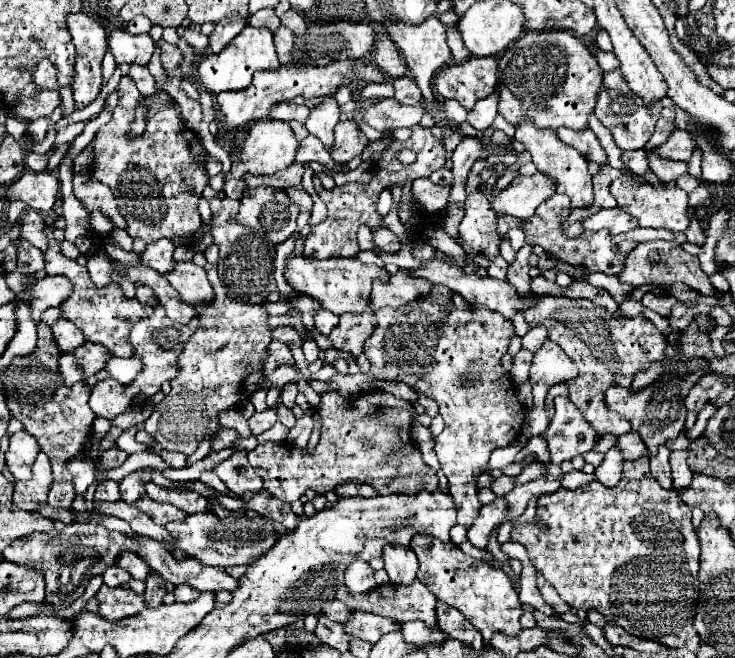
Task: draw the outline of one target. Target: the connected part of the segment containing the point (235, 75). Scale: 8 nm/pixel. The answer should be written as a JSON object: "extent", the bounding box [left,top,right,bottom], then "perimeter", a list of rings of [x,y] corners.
{"extent":[197,25,281,93],"perimeter":[[[247,25],[219,55],[209,55],[199,63],[199,71],[197,71],[197,79],[201,83],[203,89],[213,91],[213,93],[221,93],[221,91],[239,91],[245,89],[255,71],[277,71],[281,65],[277,61],[277,53],[275,53],[275,43],[273,43],[273,33],[265,27],[251,27]]]}

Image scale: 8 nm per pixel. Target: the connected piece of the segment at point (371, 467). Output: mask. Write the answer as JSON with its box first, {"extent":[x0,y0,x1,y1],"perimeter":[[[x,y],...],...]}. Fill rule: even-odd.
{"extent":[249,391,437,503],"perimeter":[[[331,391],[321,396],[321,401],[316,409],[316,413],[321,420],[321,434],[319,443],[311,455],[303,457],[299,447],[279,447],[277,443],[259,443],[253,451],[249,451],[249,457],[261,457],[253,461],[253,469],[265,483],[265,491],[275,495],[277,499],[283,499],[285,503],[297,501],[307,489],[327,493],[333,491],[335,485],[343,481],[357,481],[357,483],[369,483],[379,495],[387,493],[419,493],[423,489],[435,491],[437,489],[437,471],[431,469],[427,463],[421,459],[419,447],[411,439],[411,423],[417,415],[411,403],[403,407],[385,407],[385,405],[375,405],[373,399],[385,399],[391,397],[385,391],[367,391],[361,393],[357,399],[345,399],[337,391]]]}

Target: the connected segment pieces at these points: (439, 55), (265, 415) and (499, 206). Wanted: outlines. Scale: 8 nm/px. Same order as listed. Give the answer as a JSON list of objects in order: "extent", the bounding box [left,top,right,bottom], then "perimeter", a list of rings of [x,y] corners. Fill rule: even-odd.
[{"extent":[387,17,453,109],"perimeter":[[[431,17],[427,19],[425,23],[417,25],[417,27],[411,27],[411,25],[403,25],[403,23],[387,23],[387,33],[391,35],[391,39],[397,43],[401,55],[405,57],[405,63],[415,79],[415,83],[419,85],[421,93],[423,93],[423,99],[425,99],[425,105],[427,107],[433,107],[437,109],[441,103],[437,101],[437,97],[433,95],[431,91],[431,79],[433,75],[443,67],[443,65],[449,65],[453,61],[453,55],[451,55],[451,49],[447,45],[447,39],[445,39],[445,25],[441,23],[439,17]]]},{"extent":[249,397,281,435],"perimeter":[[[279,397],[279,401],[277,401],[273,407],[265,409],[263,413],[255,413],[255,415],[249,419],[249,427],[251,427],[251,433],[253,433],[253,435],[259,435],[259,433],[263,433],[265,429],[273,427],[273,423],[277,421],[275,411],[277,411],[279,405],[281,405],[281,397]]]},{"extent":[493,173,555,219],"perimeter":[[[535,173],[531,177],[515,177],[511,185],[501,189],[493,199],[493,211],[497,215],[513,215],[519,219],[531,219],[535,209],[555,193],[555,181],[547,175]]]}]

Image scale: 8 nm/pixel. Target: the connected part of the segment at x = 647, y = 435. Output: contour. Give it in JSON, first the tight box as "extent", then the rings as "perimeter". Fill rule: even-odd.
{"extent":[605,371,705,455],"perimeter":[[[695,371],[689,375],[689,379],[687,377],[685,379],[663,377],[663,379],[659,379],[659,383],[653,383],[651,387],[647,387],[639,393],[629,393],[625,387],[615,385],[615,387],[607,389],[605,405],[609,411],[615,411],[623,419],[627,419],[631,423],[631,429],[635,433],[639,433],[639,437],[647,445],[649,455],[655,455],[659,445],[667,443],[669,439],[675,439],[681,433],[681,429],[685,425],[685,415],[687,415],[687,409],[683,407],[683,399],[685,399],[687,391],[691,389],[691,385],[695,385],[703,373],[705,371]]]}

